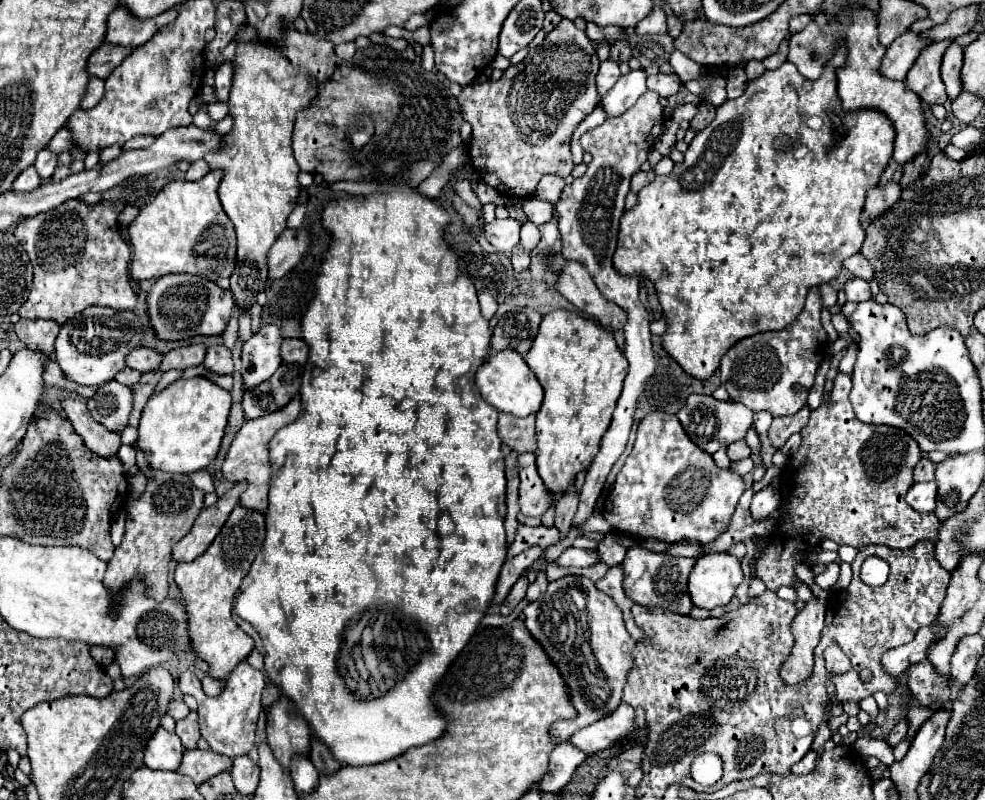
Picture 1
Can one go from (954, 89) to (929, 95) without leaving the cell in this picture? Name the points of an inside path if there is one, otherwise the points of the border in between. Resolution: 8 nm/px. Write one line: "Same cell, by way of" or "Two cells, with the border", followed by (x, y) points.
Two cells, with the border (949, 99), (949, 96), (947, 95), (945, 89), (945, 84), (941, 79), (940, 68), (941, 61), (944, 57), (945, 51), (952, 42)

